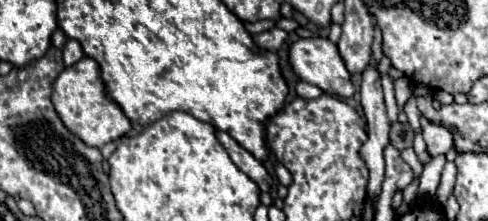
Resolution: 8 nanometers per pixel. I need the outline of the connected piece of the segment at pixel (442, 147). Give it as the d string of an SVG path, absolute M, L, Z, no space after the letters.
M426 122L426 126L422 126L422 130L424 130L422 136L426 140L430 156L446 154L454 146L454 136L452 136L452 132L446 126Z

